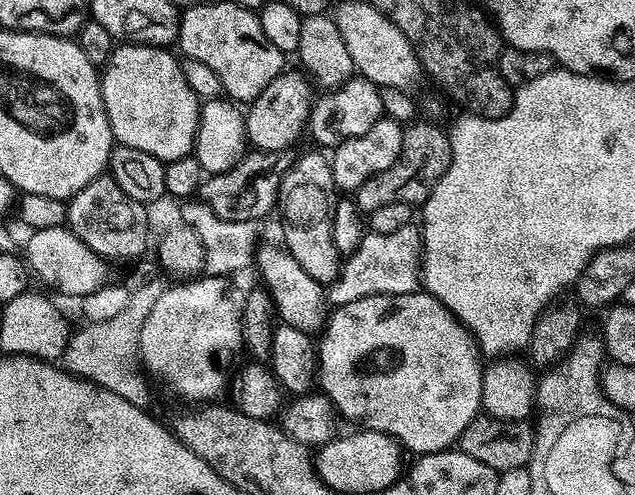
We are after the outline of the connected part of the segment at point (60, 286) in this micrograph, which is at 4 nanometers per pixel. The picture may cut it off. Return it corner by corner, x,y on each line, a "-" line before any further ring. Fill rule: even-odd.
68,227
45,228
32,231
25,248
25,260
32,273
53,289
74,300
89,295
104,281
106,263
89,248

